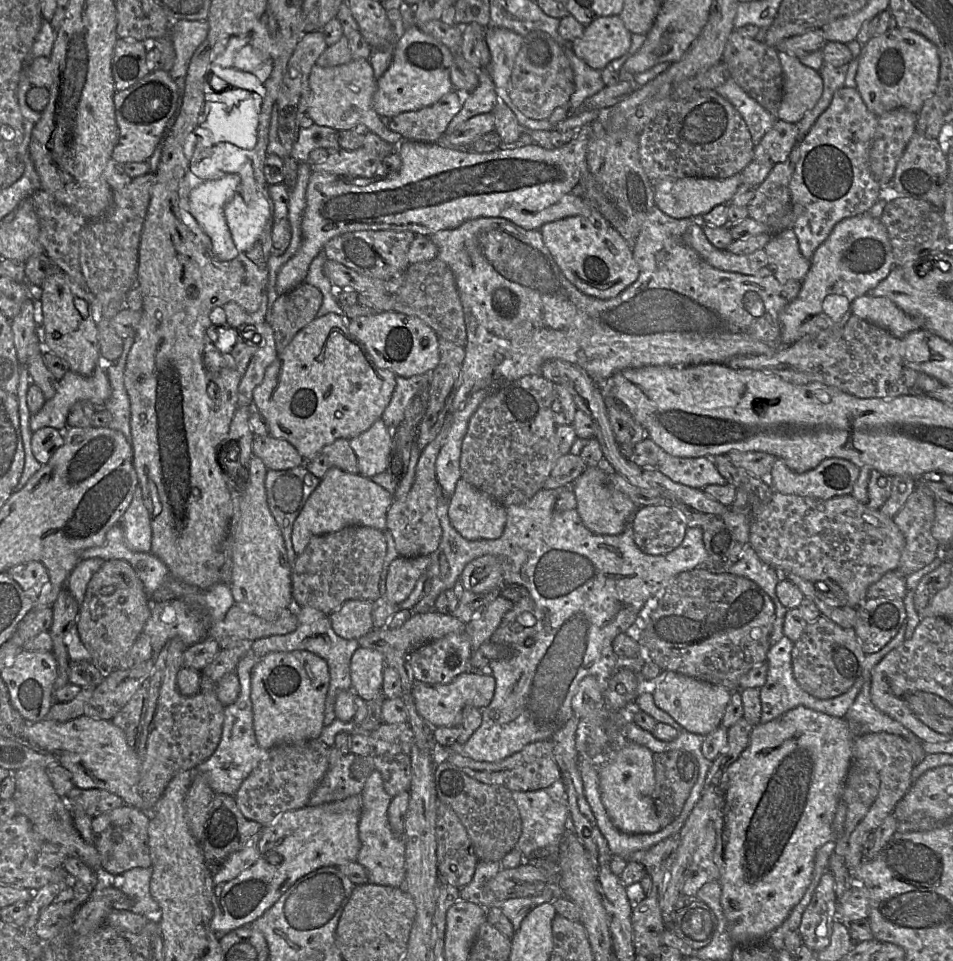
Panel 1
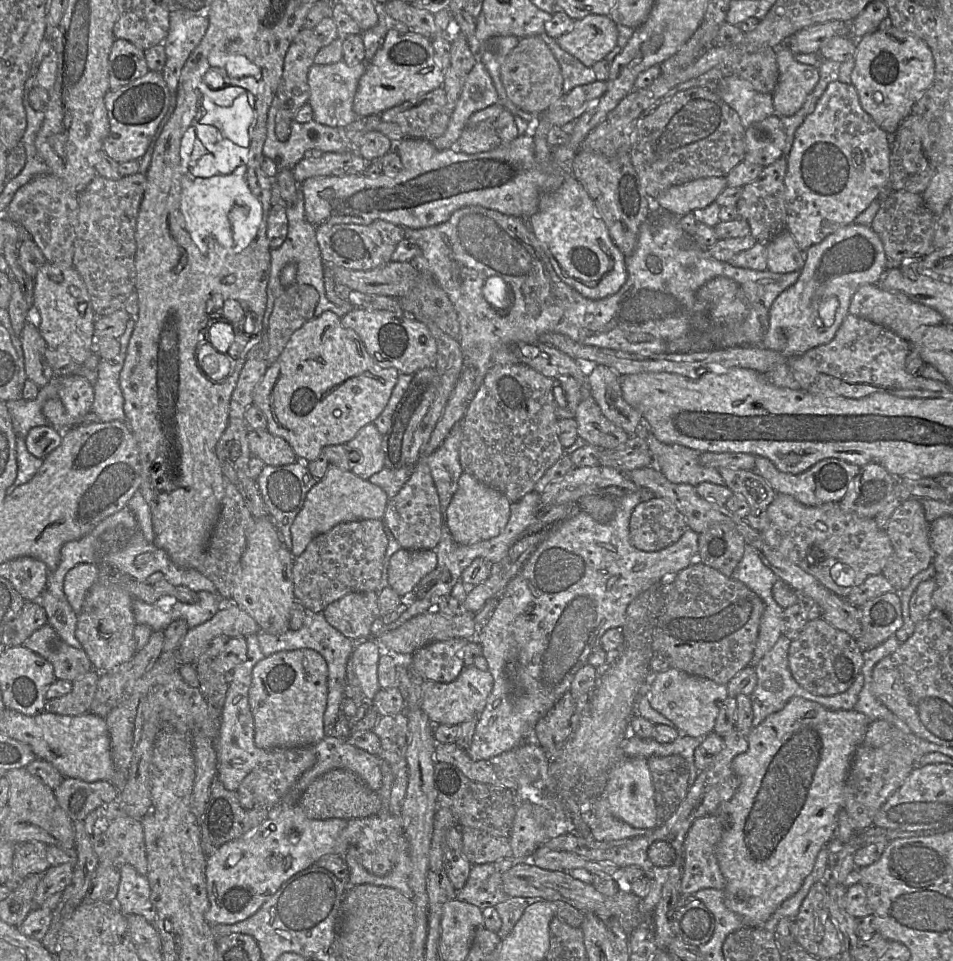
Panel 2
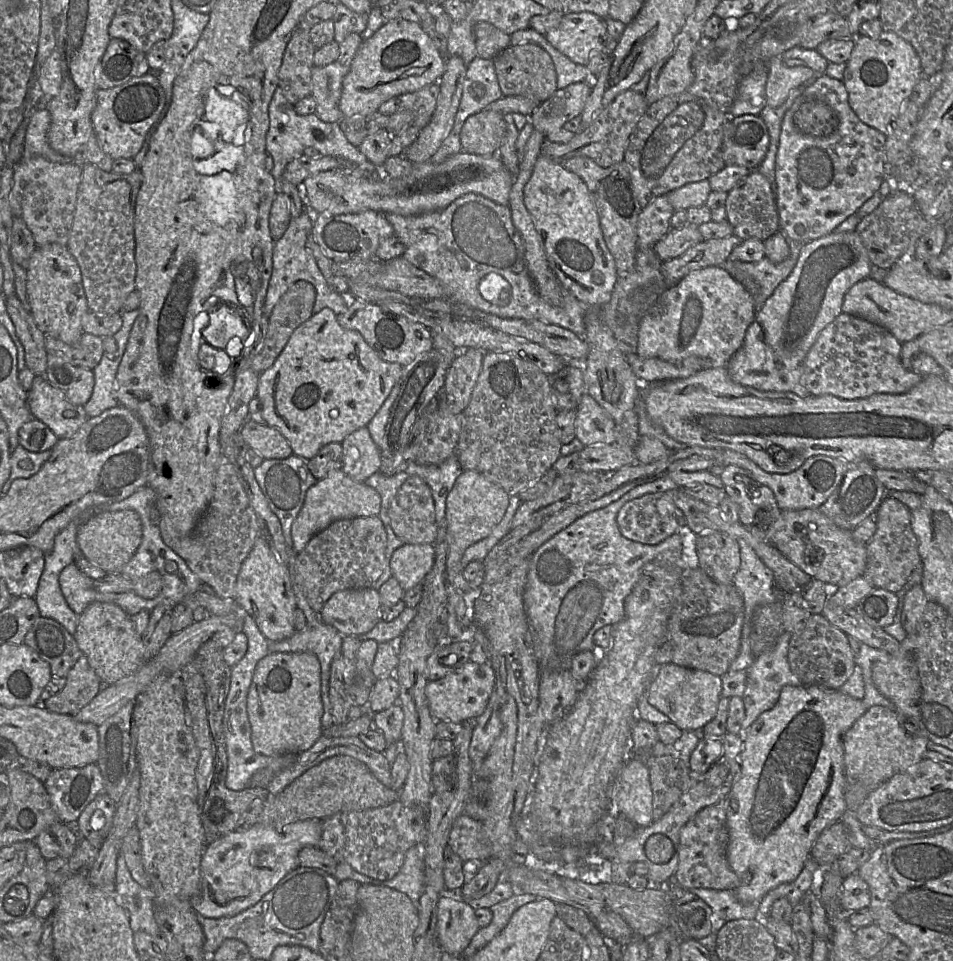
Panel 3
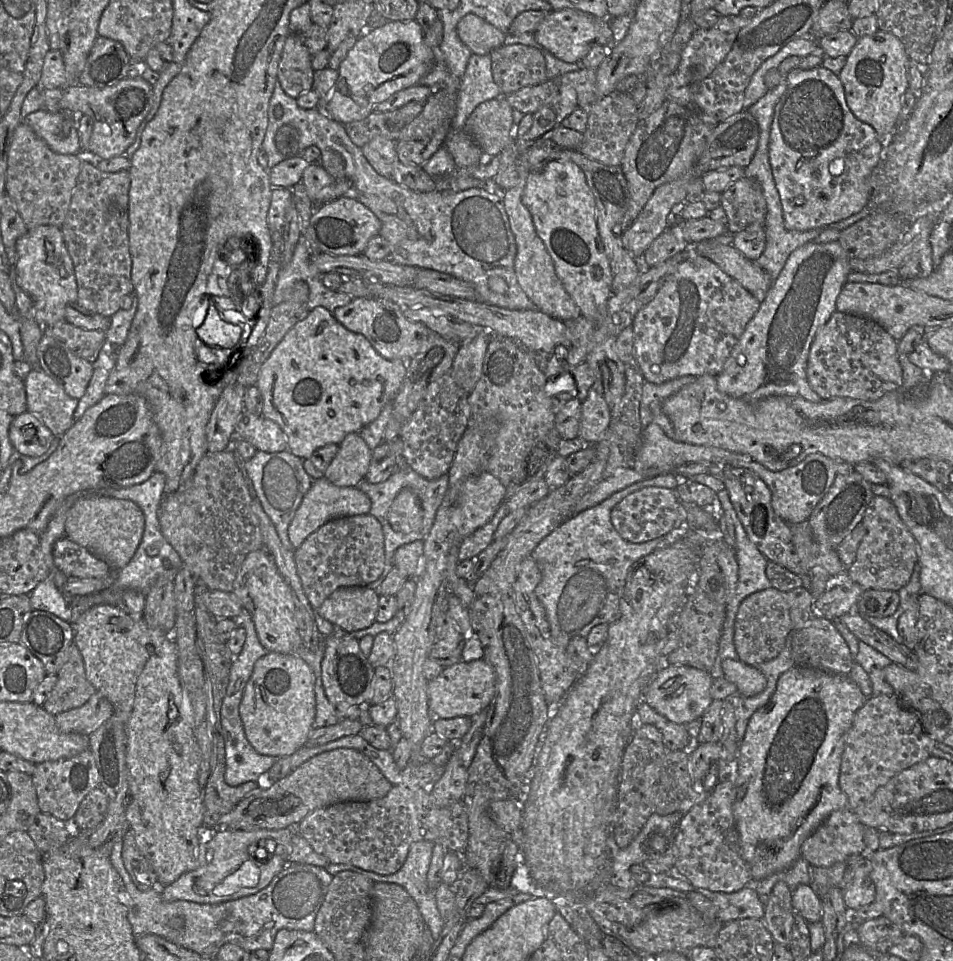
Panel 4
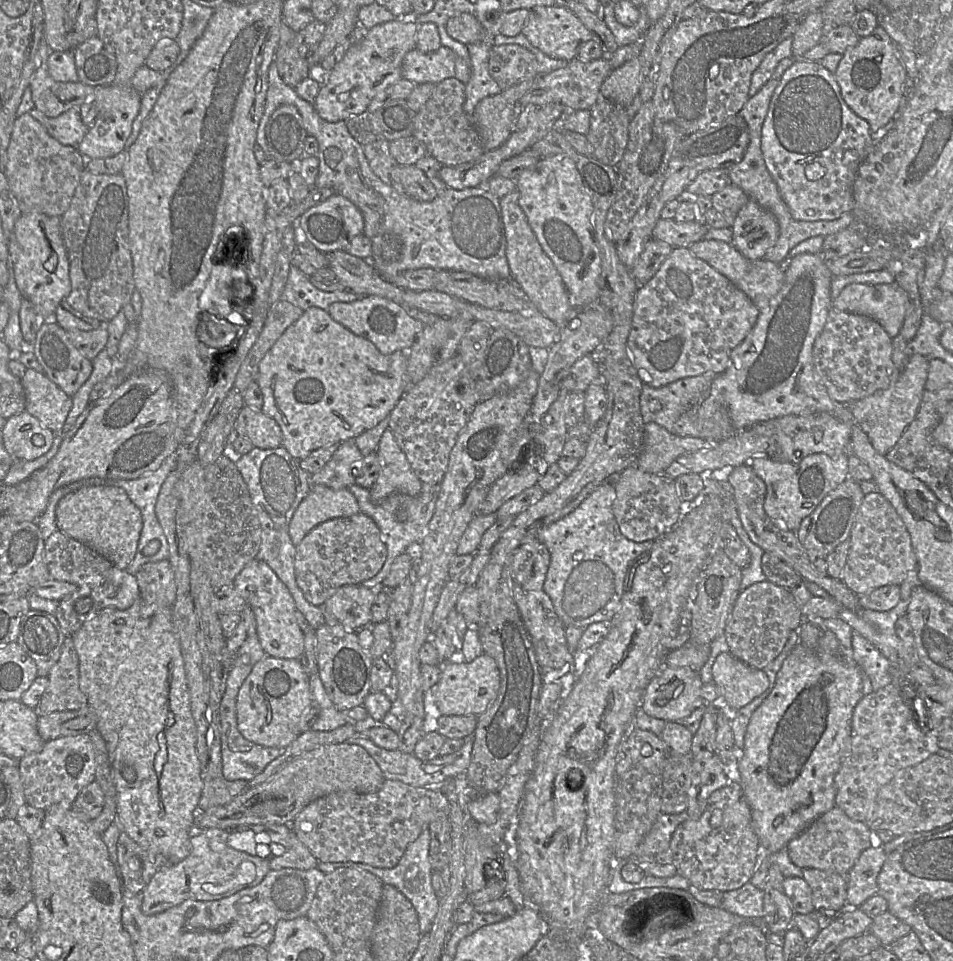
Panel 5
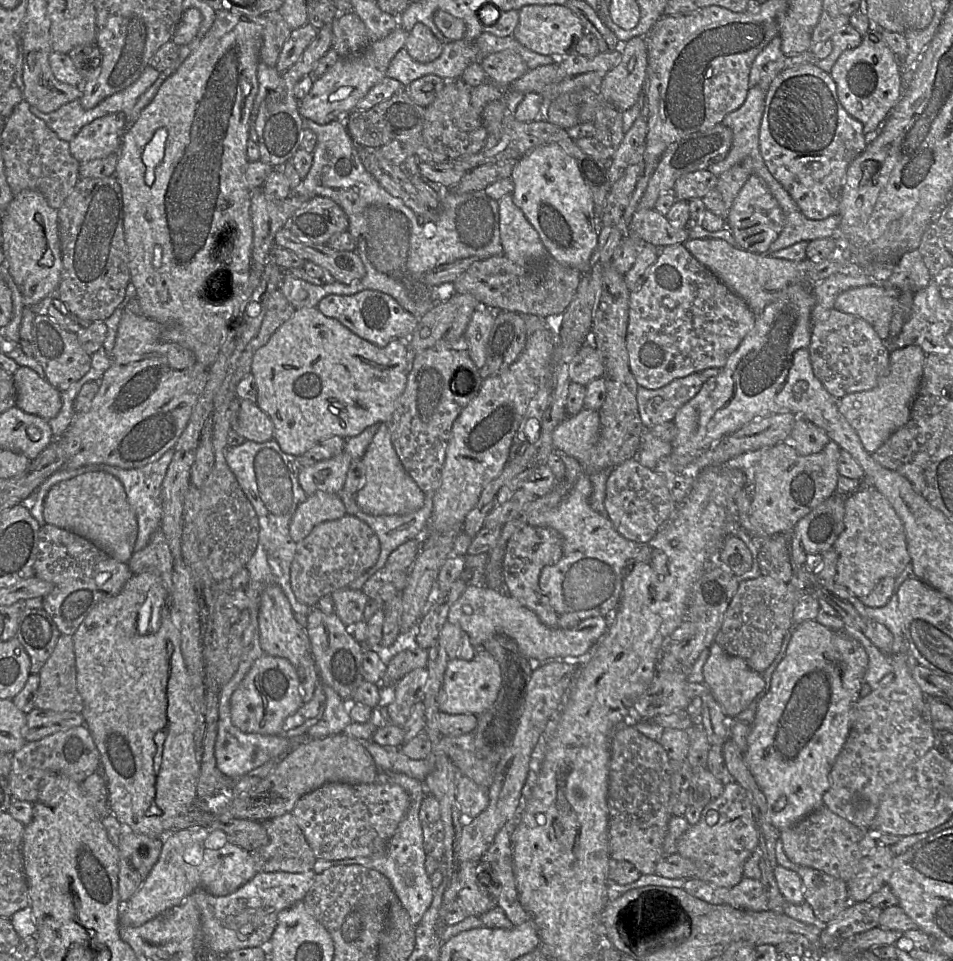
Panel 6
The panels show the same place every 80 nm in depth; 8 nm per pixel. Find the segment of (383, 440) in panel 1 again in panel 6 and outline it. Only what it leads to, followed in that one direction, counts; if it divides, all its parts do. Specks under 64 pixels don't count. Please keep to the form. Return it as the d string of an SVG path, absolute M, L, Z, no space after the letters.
M343 451L337 456L300 469L298 481L307 496L316 492L337 494L343 490L351 456Z

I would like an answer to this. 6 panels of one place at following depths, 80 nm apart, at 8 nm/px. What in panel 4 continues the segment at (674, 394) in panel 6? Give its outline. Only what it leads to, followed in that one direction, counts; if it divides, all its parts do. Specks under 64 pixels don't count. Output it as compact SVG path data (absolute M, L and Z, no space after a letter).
M683 376L660 384L644 381L639 408L643 429L650 423L655 423L661 427L669 438L677 440L673 425L663 412L662 405L668 397L695 379L695 376Z

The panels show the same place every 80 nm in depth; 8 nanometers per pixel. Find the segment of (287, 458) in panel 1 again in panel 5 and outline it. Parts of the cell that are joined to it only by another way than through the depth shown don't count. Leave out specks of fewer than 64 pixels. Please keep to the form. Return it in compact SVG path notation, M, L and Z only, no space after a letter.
M244 405L234 422L234 435L247 438L254 447L274 449L282 446L280 426L270 416Z

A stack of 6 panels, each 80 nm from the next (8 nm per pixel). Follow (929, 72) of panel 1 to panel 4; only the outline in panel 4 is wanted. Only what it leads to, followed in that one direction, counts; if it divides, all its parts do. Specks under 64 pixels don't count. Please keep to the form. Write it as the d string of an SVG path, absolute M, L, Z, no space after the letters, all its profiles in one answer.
M878 30L872 36L858 38L838 75L850 110L857 119L871 125L883 140L896 131L902 98L909 87L909 63L903 43L892 33Z

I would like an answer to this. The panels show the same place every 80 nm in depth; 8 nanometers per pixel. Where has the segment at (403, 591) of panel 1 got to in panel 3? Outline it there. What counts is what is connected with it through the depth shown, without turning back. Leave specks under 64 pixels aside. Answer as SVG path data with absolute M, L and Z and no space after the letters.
M404 544L391 557L391 575L401 588L408 591L421 584L431 571L435 560L435 550L430 544Z

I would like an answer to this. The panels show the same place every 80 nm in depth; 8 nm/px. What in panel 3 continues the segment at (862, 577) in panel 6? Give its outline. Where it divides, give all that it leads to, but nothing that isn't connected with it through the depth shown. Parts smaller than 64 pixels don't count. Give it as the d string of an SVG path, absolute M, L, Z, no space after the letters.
M886 497L876 512L876 532L866 543L866 566L862 575L874 588L899 592L913 570L921 565L918 541L911 527L911 510L901 501Z

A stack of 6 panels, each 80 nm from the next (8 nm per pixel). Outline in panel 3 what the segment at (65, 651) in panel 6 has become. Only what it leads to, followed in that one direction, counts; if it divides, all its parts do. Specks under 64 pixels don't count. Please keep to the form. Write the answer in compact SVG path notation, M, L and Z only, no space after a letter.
M85 655L77 660L65 679L65 687L43 703L45 709L74 716L102 689L102 682Z

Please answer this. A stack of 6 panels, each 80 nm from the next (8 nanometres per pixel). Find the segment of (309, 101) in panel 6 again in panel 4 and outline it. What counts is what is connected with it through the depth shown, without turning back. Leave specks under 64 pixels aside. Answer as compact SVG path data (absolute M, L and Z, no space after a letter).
M416 20L388 21L372 29L367 26L363 27L355 45L349 50L346 58L337 69L339 75L325 106L326 114L344 125L352 121L362 120L374 111L378 103L385 101L392 94L419 84L434 61L434 49L426 45L423 29Z

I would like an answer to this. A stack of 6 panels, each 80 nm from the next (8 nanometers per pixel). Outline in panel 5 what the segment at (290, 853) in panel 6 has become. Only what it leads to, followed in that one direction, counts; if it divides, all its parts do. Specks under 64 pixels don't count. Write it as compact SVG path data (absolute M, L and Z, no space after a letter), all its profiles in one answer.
M286 825L289 834L286 837L285 852L282 855L272 856L269 860L271 870L294 868L308 870L318 864L318 860L311 854L309 849L298 839L290 825Z

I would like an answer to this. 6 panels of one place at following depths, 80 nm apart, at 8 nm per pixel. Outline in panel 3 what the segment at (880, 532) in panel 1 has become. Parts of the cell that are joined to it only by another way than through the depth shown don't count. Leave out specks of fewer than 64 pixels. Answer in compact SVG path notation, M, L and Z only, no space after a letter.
M819 508L781 510L770 543L811 579L822 581L830 589L847 585L865 570L866 543L855 541L852 531L839 528Z

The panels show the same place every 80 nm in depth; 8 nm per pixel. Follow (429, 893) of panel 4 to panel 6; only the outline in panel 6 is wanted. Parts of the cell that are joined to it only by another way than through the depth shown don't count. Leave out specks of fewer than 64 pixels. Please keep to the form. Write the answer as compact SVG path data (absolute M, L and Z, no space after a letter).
M385 773L400 785L410 798L409 809L389 840L385 852L379 857L356 857L341 860L316 859L312 870L318 874L335 865L360 864L366 868L379 871L389 879L396 896L409 913L412 923L416 926L431 904L434 893L434 888L431 886L429 875L425 869L426 852L423 844L423 828L419 818L419 808L425 796L426 787L423 782L403 773Z

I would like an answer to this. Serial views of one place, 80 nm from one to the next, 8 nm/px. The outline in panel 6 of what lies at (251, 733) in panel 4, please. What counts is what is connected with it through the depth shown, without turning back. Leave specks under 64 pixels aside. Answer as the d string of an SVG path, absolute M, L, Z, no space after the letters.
M264 654L233 692L230 701L233 725L244 733L280 735L285 719L303 705L297 668L289 660Z

